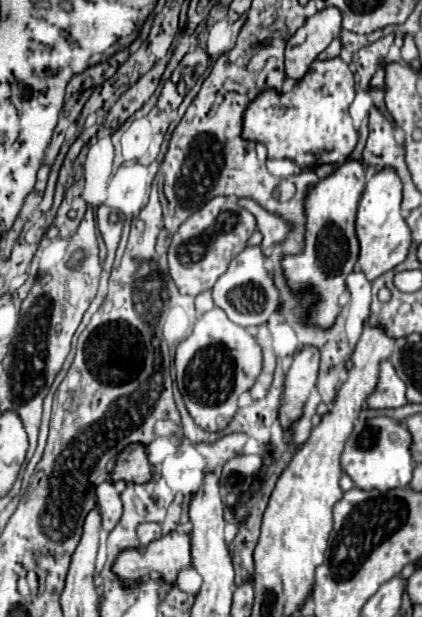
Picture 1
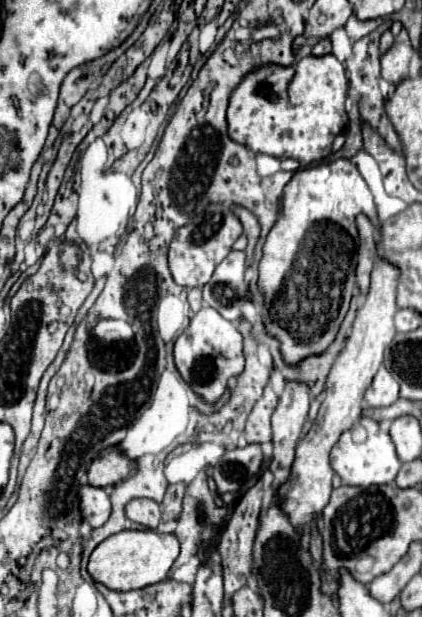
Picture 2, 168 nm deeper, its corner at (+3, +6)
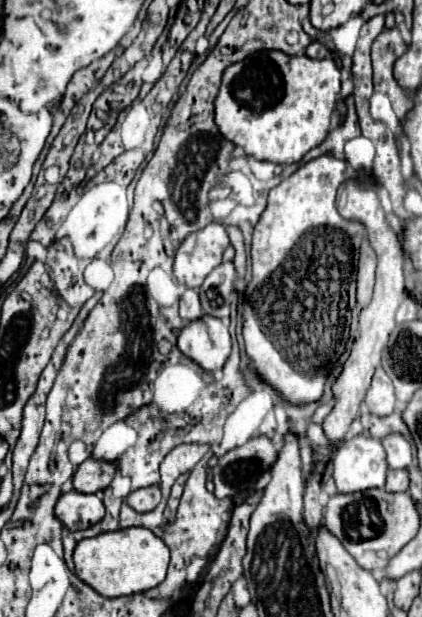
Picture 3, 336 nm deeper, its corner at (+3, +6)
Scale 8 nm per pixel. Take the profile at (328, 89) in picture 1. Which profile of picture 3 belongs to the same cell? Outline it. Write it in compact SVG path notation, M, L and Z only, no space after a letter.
M260 51L246 57L240 63L230 65L224 71L220 93L214 101L216 105L216 125L220 133L242 147L246 155L262 161L272 161L280 165L298 163L310 149L318 147L332 125L334 105L340 95L340 69L332 57L326 59L310 59L290 57L282 51Z

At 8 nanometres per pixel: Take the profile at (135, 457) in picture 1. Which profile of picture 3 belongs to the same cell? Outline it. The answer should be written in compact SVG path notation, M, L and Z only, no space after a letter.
M90 457L74 473L74 489L80 493L102 491L112 483L116 471L118 471L116 463L98 461L98 459Z

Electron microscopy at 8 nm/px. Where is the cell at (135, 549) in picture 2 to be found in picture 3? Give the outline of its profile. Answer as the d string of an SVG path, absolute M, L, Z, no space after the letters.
M128 527L112 533L100 533L92 539L82 539L74 549L76 575L104 597L134 595L158 587L166 579L168 563L168 545L144 527Z

